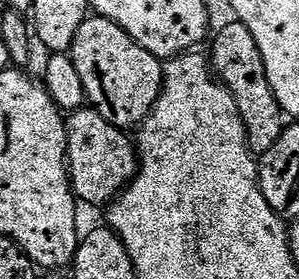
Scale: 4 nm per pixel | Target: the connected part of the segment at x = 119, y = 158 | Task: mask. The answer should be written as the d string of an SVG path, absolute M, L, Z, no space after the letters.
M83 106L72 112L67 119L69 150L69 182L73 184L73 194L82 204L104 208L113 202L128 187L137 175L139 156L132 138L129 139L122 128L111 125L94 107Z

